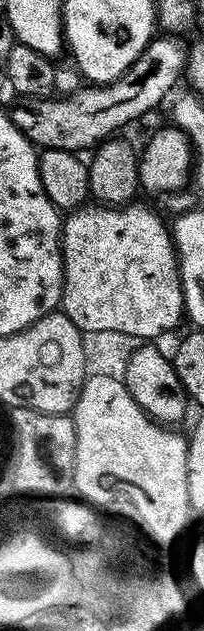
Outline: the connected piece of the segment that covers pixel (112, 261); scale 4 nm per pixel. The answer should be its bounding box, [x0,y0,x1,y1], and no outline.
[61,201,184,341]

